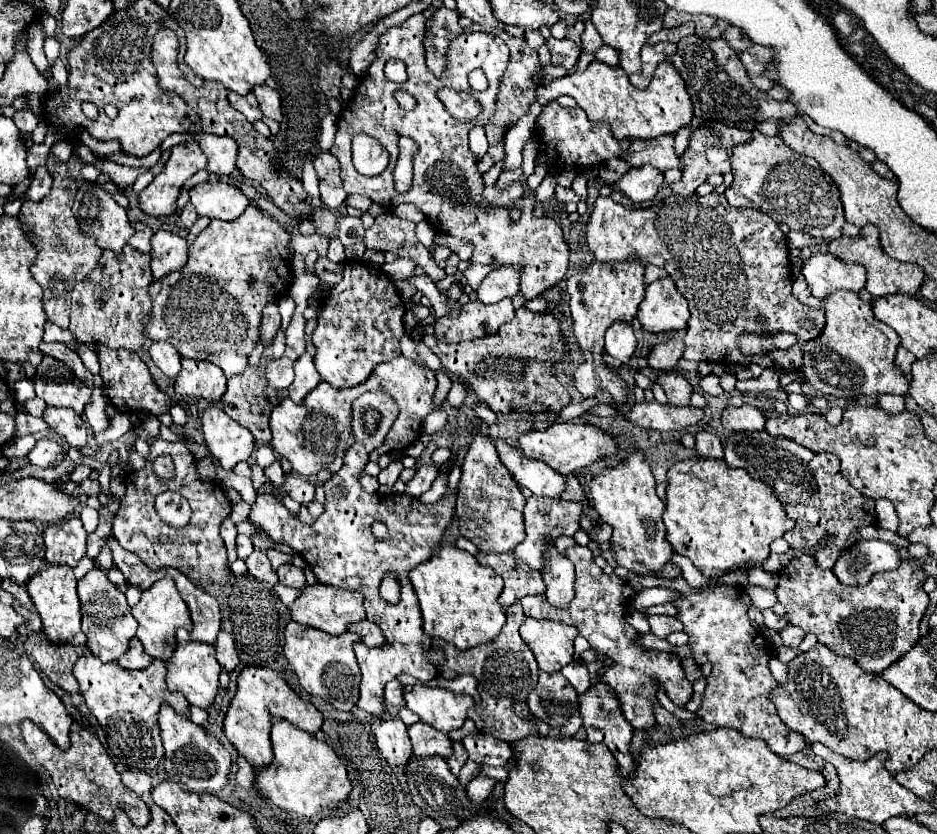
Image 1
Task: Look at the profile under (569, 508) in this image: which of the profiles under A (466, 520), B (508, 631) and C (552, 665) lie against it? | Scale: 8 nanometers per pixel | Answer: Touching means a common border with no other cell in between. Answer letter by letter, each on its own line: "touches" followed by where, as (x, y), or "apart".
A: touches (523, 526)
B: apart
C: apart

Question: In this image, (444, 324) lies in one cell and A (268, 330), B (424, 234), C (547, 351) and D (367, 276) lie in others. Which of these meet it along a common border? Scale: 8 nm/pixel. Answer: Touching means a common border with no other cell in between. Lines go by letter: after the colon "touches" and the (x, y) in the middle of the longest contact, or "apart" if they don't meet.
A: apart
B: apart
C: touches (476, 339)
D: apart

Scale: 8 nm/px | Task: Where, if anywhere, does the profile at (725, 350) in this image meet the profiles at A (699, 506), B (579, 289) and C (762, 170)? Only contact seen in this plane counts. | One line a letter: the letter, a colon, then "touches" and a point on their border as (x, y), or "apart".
A: apart
B: touches (622, 260)
C: touches (751, 208)

